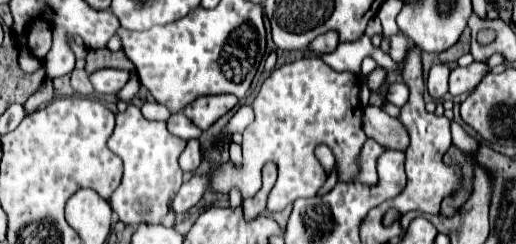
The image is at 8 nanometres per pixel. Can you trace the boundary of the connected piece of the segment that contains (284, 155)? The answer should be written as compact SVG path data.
M304 57L300 61L274 69L254 99L256 119L246 127L242 139L244 165L236 167L232 161L228 161L224 165L218 165L208 177L194 175L180 187L178 195L174 197L174 211L190 211L204 197L206 189L212 193L228 195L230 189L236 187L242 199L254 197L260 191L260 173L266 161L274 161L278 165L278 181L268 193L266 211L278 213L300 197L314 197L320 191L320 161L314 155L314 147L318 143L332 147L340 165L338 179L350 181L358 171L356 155L360 155L360 147L366 139L366 133L362 131L364 107L360 105L358 91L360 81L356 75L348 71L338 73L320 57Z

